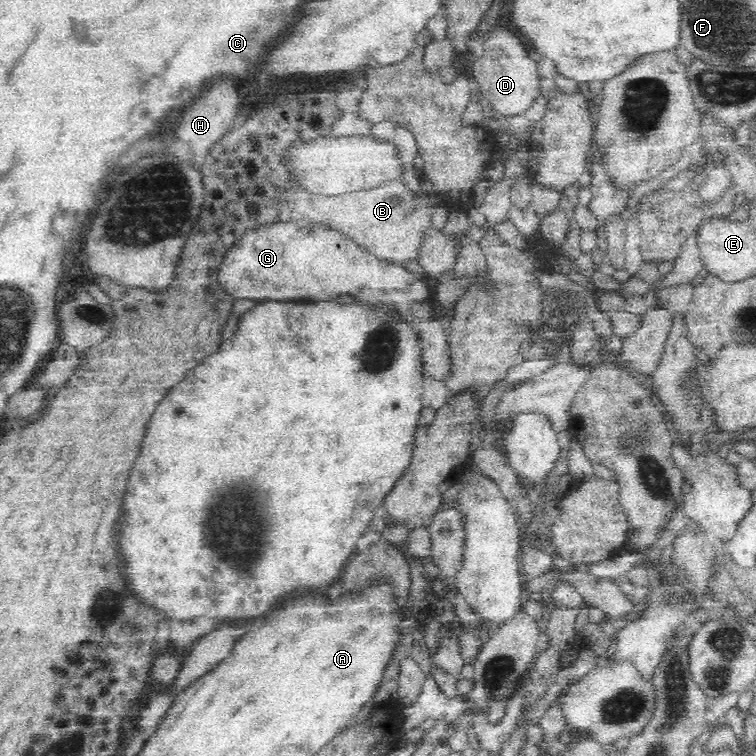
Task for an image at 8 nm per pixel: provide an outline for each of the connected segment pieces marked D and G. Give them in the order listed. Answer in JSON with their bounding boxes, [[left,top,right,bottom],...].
[[469,26,540,116],[217,219,431,322]]

